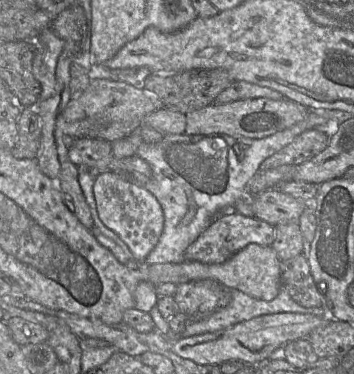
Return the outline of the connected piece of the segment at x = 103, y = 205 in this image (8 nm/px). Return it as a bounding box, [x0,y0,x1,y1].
[93,171,164,262]

